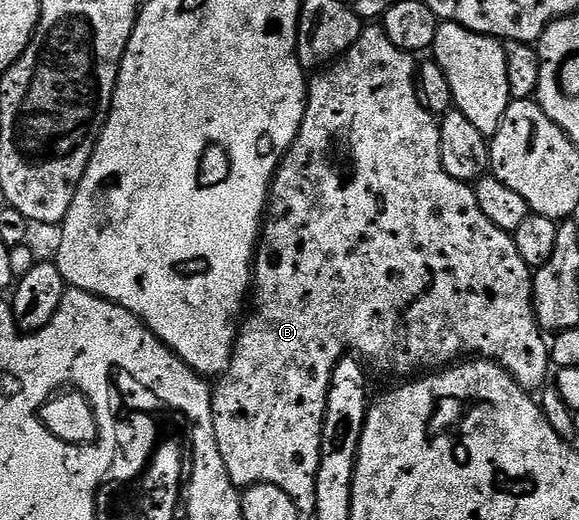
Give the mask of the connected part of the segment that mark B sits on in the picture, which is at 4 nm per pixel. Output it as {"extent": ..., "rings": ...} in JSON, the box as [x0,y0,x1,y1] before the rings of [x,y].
{"extent":[211,25,549,497],"rings":[[[367,25],[359,32],[359,39],[355,44],[344,51],[338,59],[334,60],[326,68],[324,75],[319,75],[314,80],[310,80],[307,88],[307,105],[303,108],[303,120],[299,126],[299,136],[292,141],[291,146],[287,148],[282,156],[281,162],[272,178],[269,188],[269,202],[265,208],[265,218],[261,223],[261,238],[257,243],[257,250],[253,255],[253,299],[255,295],[255,312],[247,319],[247,324],[240,326],[237,331],[237,338],[231,353],[231,361],[227,365],[226,371],[218,376],[217,382],[214,384],[211,393],[211,412],[213,413],[213,429],[217,437],[217,448],[221,449],[221,459],[225,461],[225,469],[229,473],[232,484],[236,488],[246,489],[260,482],[261,475],[259,470],[262,469],[263,463],[267,463],[262,478],[268,483],[272,483],[274,487],[279,487],[284,493],[292,497],[300,497],[299,495],[314,496],[315,493],[315,469],[319,465],[319,444],[323,433],[323,409],[325,406],[325,392],[331,381],[331,369],[333,361],[338,360],[344,354],[343,347],[348,347],[348,352],[354,353],[356,356],[362,357],[368,364],[372,363],[379,371],[388,371],[391,375],[407,375],[403,377],[415,377],[420,373],[430,372],[432,369],[443,369],[448,365],[454,364],[460,357],[478,357],[480,359],[490,359],[491,362],[504,367],[509,374],[514,377],[515,382],[520,385],[528,385],[527,383],[535,383],[539,379],[539,367],[548,366],[549,363],[549,343],[545,338],[544,332],[538,323],[535,322],[535,314],[531,310],[531,280],[533,278],[532,268],[527,266],[525,261],[521,261],[521,257],[517,253],[517,245],[514,238],[508,232],[497,229],[497,225],[493,225],[493,221],[489,221],[489,217],[485,217],[485,213],[481,213],[481,209],[477,205],[474,190],[468,184],[457,181],[453,177],[449,177],[449,173],[445,173],[445,169],[441,165],[441,157],[439,156],[439,129],[432,112],[428,111],[419,101],[419,96],[415,94],[415,76],[417,74],[417,63],[408,52],[397,49],[397,45],[393,45],[385,37],[382,26]]]}

